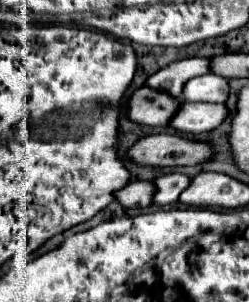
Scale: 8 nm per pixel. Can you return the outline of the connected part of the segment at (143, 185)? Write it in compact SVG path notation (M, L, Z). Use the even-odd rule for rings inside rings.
M128 182L122 190L114 192L116 202L120 202L124 208L146 208L152 204L154 184L152 182Z

